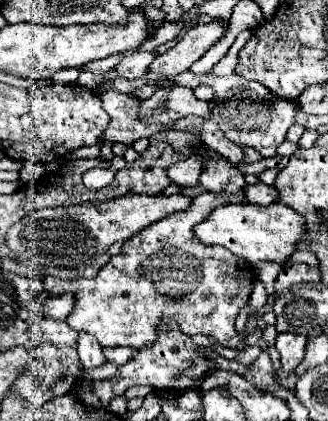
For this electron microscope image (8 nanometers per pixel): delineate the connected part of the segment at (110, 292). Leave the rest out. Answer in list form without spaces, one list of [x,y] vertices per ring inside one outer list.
[[[244,190],[230,194],[230,192],[204,192],[192,200],[190,210],[174,212],[168,218],[162,218],[142,230],[138,236],[134,236],[130,242],[126,242],[126,250],[122,250],[120,256],[114,256],[106,266],[100,268],[100,272],[92,279],[80,279],[81,292],[76,296],[76,306],[68,316],[68,324],[74,330],[86,330],[92,336],[98,338],[100,346],[146,346],[154,342],[156,338],[156,326],[162,318],[172,318],[178,322],[180,330],[194,336],[204,334],[216,340],[218,346],[224,348],[238,348],[240,340],[246,338],[246,334],[238,334],[234,328],[236,316],[242,306],[250,300],[250,294],[254,290],[254,266],[248,262],[240,262],[230,250],[220,246],[204,246],[192,232],[192,228],[200,222],[204,222],[212,208],[224,206],[224,204],[246,204]]]

